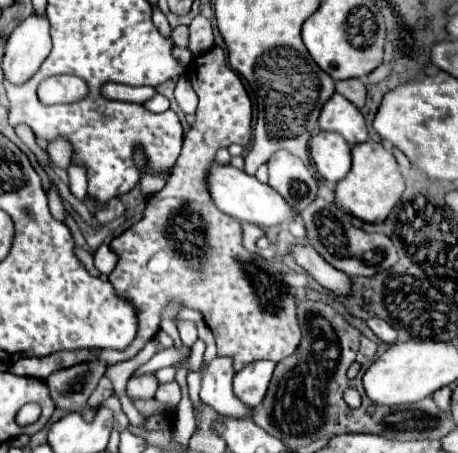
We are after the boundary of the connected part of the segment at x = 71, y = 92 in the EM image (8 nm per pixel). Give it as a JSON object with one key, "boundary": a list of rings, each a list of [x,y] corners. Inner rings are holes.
{"boundary":[[[70,74],[46,78],[38,88],[38,96],[44,104],[76,102],[76,100],[84,98],[86,92],[88,92],[86,82],[80,80],[78,76],[70,76]]]}

